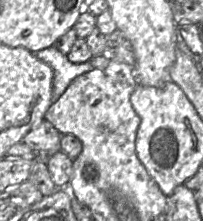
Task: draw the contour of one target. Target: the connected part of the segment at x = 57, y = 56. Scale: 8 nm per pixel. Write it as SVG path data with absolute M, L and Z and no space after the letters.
M54 46L32 53L38 59L47 63L53 70L52 103L62 95L76 77L93 69L89 61L72 63L66 55Z

